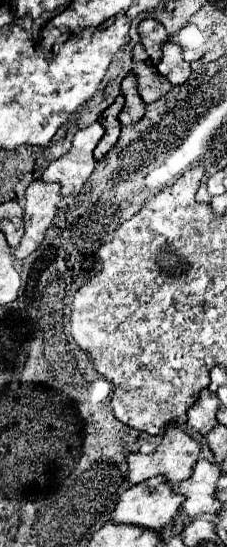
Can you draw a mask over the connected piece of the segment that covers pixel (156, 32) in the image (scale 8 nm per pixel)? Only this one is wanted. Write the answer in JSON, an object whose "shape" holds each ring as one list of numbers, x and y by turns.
{"shape":[[144,19,138,27,138,33,140,33,140,41,146,49,146,53,150,55,152,63,156,65,160,61,160,51,162,51,162,45,168,41,168,35,166,35,166,29,154,21,154,19]]}

